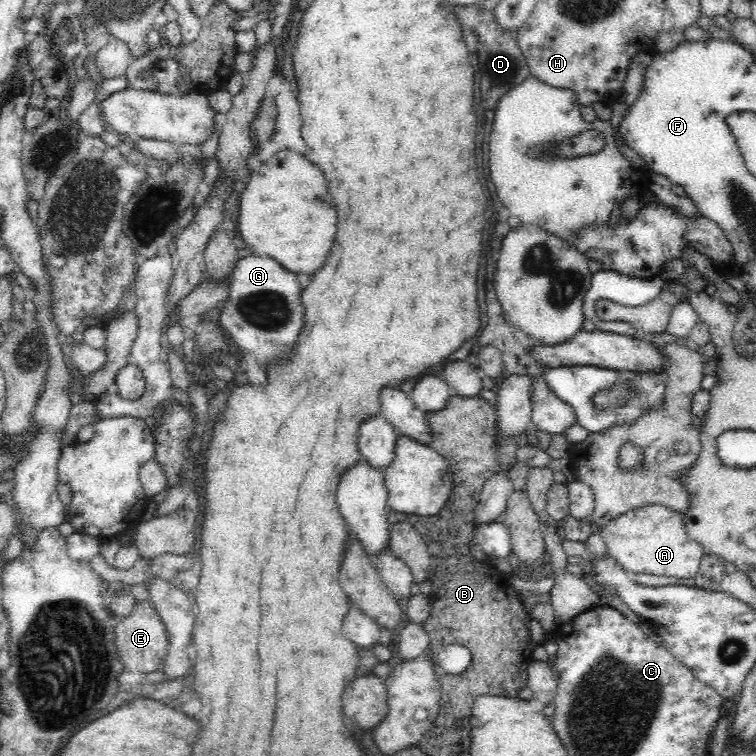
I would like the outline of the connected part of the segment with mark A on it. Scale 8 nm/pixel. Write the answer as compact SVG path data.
M651 504L633 508L610 520L601 533L606 549L619 566L629 573L692 578L698 576L703 563L703 547L688 537L683 513Z

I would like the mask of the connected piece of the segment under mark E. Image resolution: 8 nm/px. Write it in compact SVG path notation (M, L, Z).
M137 601L132 612L113 627L115 647L123 664L123 672L146 675L161 670L169 640L164 623L150 601Z

